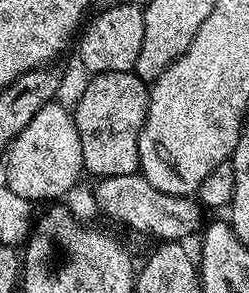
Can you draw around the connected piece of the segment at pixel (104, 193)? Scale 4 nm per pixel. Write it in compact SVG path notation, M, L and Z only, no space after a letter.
M142 172L130 173L129 175L117 175L116 177L100 177L93 185L93 205L107 217L112 217L121 225L128 225L147 237L156 237L156 242L178 241L190 233L198 234L201 229L199 225L199 213L201 209L190 196L178 197L166 194L153 187L152 183L146 181Z

